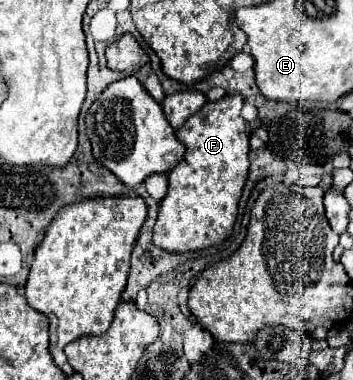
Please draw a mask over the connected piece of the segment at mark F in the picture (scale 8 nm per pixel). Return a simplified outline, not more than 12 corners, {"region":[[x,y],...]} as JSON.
{"region":[[243,96],[175,132],[185,164],[153,228],[167,252],[219,244],[249,170]]}

